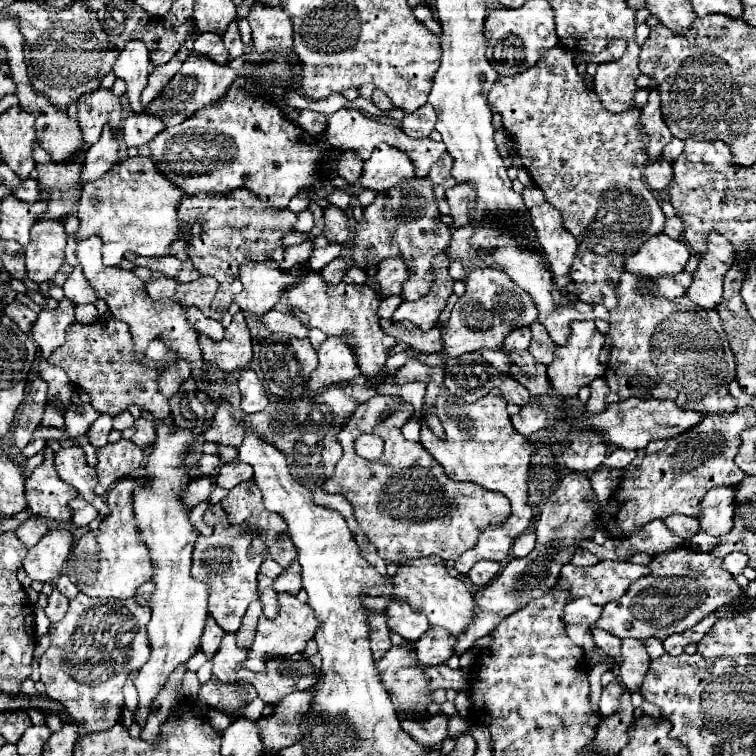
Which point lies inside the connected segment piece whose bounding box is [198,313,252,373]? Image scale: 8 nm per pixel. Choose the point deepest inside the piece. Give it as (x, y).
(234, 351)

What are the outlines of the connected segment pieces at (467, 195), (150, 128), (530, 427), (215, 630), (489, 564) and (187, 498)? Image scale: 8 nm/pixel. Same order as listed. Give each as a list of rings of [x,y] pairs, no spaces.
[[[454,185],[452,189],[446,189],[446,199],[450,205],[452,227],[464,227],[468,223],[468,201],[472,199],[472,187]]]
[[[142,113],[142,115],[130,115],[124,121],[122,133],[124,133],[124,143],[128,147],[140,147],[150,143],[160,131],[164,131],[164,125],[160,123],[160,119]]]
[[[524,405],[520,409],[520,413],[512,415],[510,419],[512,419],[512,425],[516,427],[516,431],[524,437],[530,437],[532,433],[544,429],[548,423],[546,413],[538,405]]]
[[[208,617],[206,629],[204,629],[204,635],[202,635],[202,653],[204,653],[208,659],[212,659],[214,653],[220,649],[222,635],[224,635],[224,631],[220,631],[218,623],[216,623],[212,617]]]
[[[478,561],[478,563],[470,569],[468,577],[470,577],[470,581],[472,581],[474,585],[484,587],[484,585],[488,585],[488,583],[498,575],[500,567],[502,567],[502,563],[498,563],[498,561]]]
[[[194,477],[188,487],[180,493],[180,499],[184,501],[184,507],[192,509],[202,501],[208,501],[212,493],[212,479],[210,477]]]

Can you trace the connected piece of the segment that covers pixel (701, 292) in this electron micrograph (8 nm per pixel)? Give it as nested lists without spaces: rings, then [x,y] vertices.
[[[710,231],[706,237],[706,251],[700,255],[698,269],[692,273],[692,283],[686,289],[686,297],[704,309],[714,309],[720,303],[722,279],[732,267],[734,251],[728,239]]]

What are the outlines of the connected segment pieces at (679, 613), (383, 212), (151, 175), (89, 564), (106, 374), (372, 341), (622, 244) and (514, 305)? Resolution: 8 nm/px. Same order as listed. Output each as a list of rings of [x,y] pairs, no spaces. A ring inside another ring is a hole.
[[[678,547],[666,553],[654,555],[650,575],[634,581],[626,593],[604,605],[596,627],[624,639],[648,639],[656,637],[664,641],[674,633],[684,633],[700,623],[706,615],[726,605],[732,591],[742,591],[734,577],[722,569],[722,559],[712,553],[690,551],[688,547]],[[660,617],[660,619],[658,619]]]
[[[406,179],[400,181],[386,193],[378,193],[376,199],[362,209],[364,221],[356,223],[352,229],[352,265],[368,269],[366,251],[374,265],[380,265],[388,257],[402,257],[408,269],[408,279],[402,283],[404,301],[416,301],[430,291],[430,261],[442,253],[450,241],[448,225],[440,223],[440,211],[434,199],[434,185],[430,179]]]
[[[150,157],[126,159],[122,167],[112,167],[102,178],[88,181],[82,186],[76,211],[76,217],[80,221],[76,241],[98,235],[104,243],[104,267],[118,265],[126,251],[144,257],[168,255],[170,243],[180,239],[180,229],[184,229],[178,225],[176,217],[176,205],[182,197],[184,193],[172,187],[172,183],[168,183],[168,179],[164,179],[164,175],[156,171]]]
[[[122,479],[112,487],[106,501],[110,507],[110,517],[104,519],[96,531],[82,535],[66,561],[66,575],[88,597],[134,597],[136,587],[150,581],[152,577],[152,561],[148,559],[148,549],[136,539],[136,529],[132,523],[134,487],[134,479]]]
[[[100,319],[90,325],[76,323],[68,329],[66,343],[48,357],[48,363],[62,367],[70,381],[90,395],[90,405],[102,415],[106,413],[114,417],[120,411],[126,411],[130,405],[146,407],[154,419],[166,419],[170,415],[168,399],[160,395],[156,385],[158,373],[142,367],[136,361],[130,331],[126,323],[118,319]]]
[[[308,271],[306,275],[300,277],[298,283],[288,287],[286,297],[288,297],[288,303],[294,311],[294,315],[308,329],[316,327],[316,329],[324,331],[326,337],[340,337],[348,345],[352,345],[354,355],[356,355],[356,365],[360,367],[360,371],[366,379],[370,379],[374,383],[384,381],[384,373],[386,373],[384,367],[386,367],[388,351],[396,345],[396,339],[386,335],[378,327],[376,311],[378,311],[380,299],[372,287],[368,287],[368,285],[346,285],[346,283],[328,285],[328,283],[324,283],[320,273]]]
[[[560,45],[554,47],[552,51],[548,51],[548,55],[544,59],[540,59],[540,63],[536,63],[536,67],[530,67],[528,71],[520,73],[520,75],[514,75],[514,77],[500,77],[492,91],[488,93],[488,103],[502,115],[502,125],[508,133],[508,137],[514,141],[514,149],[518,151],[520,159],[522,159],[522,165],[524,169],[532,175],[534,179],[534,185],[538,189],[544,191],[544,197],[546,201],[556,207],[562,215],[562,225],[568,233],[572,233],[578,241],[578,251],[576,251],[576,257],[574,257],[574,263],[572,263],[572,269],[570,269],[570,281],[576,285],[576,291],[574,295],[582,301],[590,301],[590,303],[600,303],[604,305],[606,309],[612,309],[616,307],[616,295],[614,295],[614,289],[616,289],[616,283],[624,271],[624,261],[626,257],[634,255],[638,251],[638,247],[642,247],[642,243],[646,243],[652,235],[660,235],[662,233],[662,227],[664,227],[664,213],[658,205],[658,201],[654,199],[654,195],[646,189],[646,185],[642,183],[642,169],[646,167],[646,161],[648,157],[644,155],[644,135],[640,135],[638,131],[638,119],[640,119],[640,111],[638,109],[628,109],[628,111],[622,111],[622,113],[610,113],[606,111],[602,105],[600,105],[600,99],[596,95],[596,91],[588,91],[586,89],[586,83],[584,83],[584,77],[578,75],[578,69],[574,65],[574,53],[568,53],[564,51]]]
[[[476,267],[468,273],[466,293],[456,301],[448,323],[442,325],[442,359],[454,359],[470,351],[478,349],[500,349],[508,331],[524,325],[532,325],[536,321],[536,307],[532,307],[532,299],[516,287],[502,271],[492,267]]]

